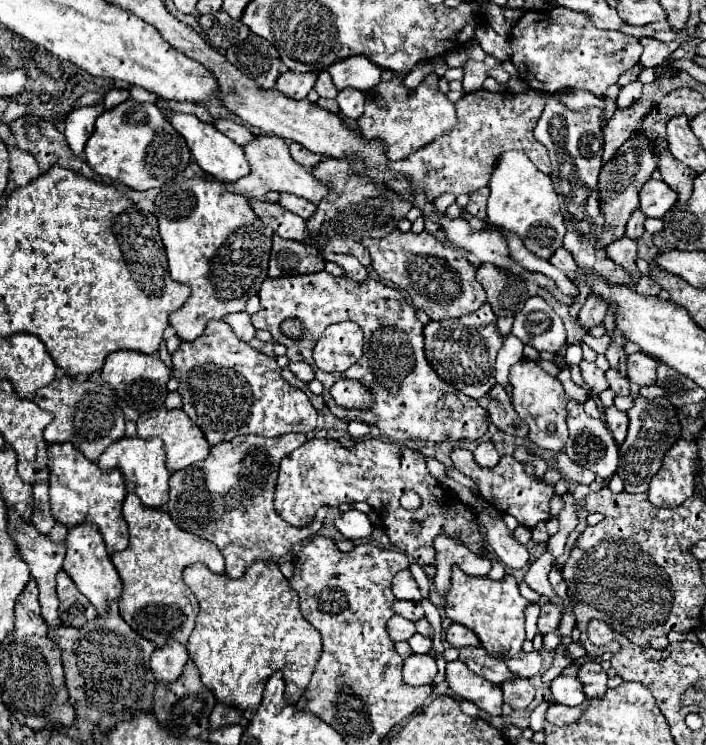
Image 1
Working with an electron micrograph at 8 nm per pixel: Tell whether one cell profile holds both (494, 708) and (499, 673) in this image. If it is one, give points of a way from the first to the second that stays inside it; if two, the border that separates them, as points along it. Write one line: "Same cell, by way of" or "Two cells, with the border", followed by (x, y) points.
Two cells, with the border (460, 658), (466, 663), (467, 668), (471, 672), (477, 673), (480, 677), (490, 681), (490, 683), (494, 683), (494, 685), (501, 686)

